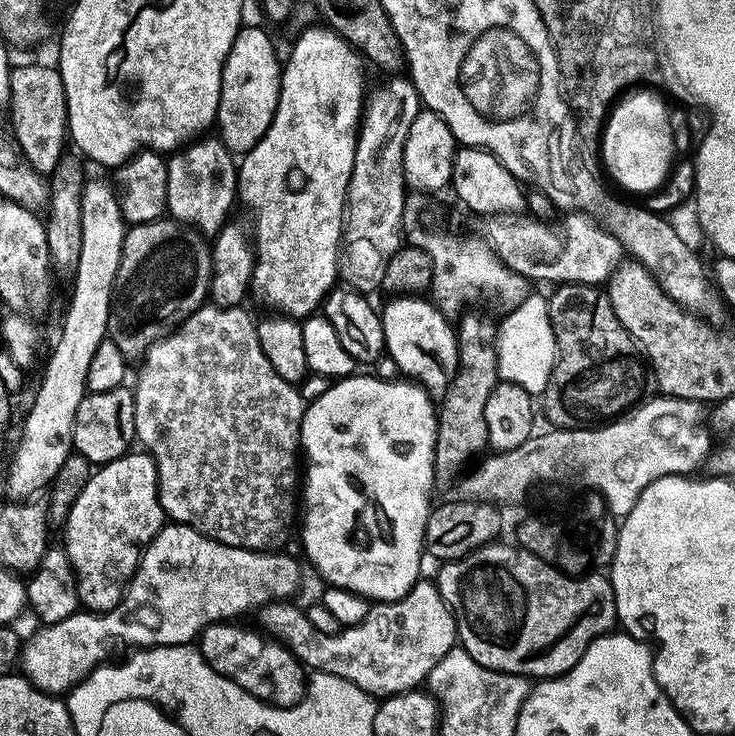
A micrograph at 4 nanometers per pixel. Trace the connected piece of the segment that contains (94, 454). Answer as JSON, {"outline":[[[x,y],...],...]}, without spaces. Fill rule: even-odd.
{"outline":[[[121,386],[114,390],[88,392],[82,398],[82,406],[78,406],[78,414],[74,414],[73,449],[79,455],[84,456],[93,466],[108,464],[110,461],[124,456],[130,451],[136,440],[135,409],[136,398],[131,387]]]}

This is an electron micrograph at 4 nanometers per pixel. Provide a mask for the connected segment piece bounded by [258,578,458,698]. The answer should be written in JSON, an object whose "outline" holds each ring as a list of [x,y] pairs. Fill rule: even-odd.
{"outline":[[[427,578],[417,580],[416,585],[400,600],[373,603],[363,622],[355,624],[353,628],[344,628],[333,636],[322,634],[322,630],[310,626],[310,618],[305,609],[295,608],[292,602],[273,602],[259,609],[259,616],[264,623],[263,629],[285,644],[305,669],[316,674],[346,678],[354,682],[354,686],[363,688],[373,698],[387,698],[397,696],[400,692],[419,689],[427,681],[430,670],[434,670],[434,666],[438,666],[438,662],[442,662],[446,653],[458,644],[452,611],[446,606],[435,583]]]}

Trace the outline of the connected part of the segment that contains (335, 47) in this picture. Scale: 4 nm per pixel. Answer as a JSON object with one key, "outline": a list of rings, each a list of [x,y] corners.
{"outline":[[[327,26],[320,28],[308,28],[296,40],[288,60],[283,61],[280,73],[280,97],[276,113],[272,119],[270,130],[260,141],[255,144],[249,152],[243,153],[238,164],[238,175],[236,186],[238,189],[238,200],[242,205],[252,211],[256,219],[256,232],[254,228],[254,247],[256,249],[256,269],[252,275],[255,291],[260,291],[270,303],[273,309],[279,310],[289,318],[307,318],[323,305],[325,297],[338,284],[338,261],[342,251],[342,237],[344,234],[344,222],[346,219],[346,205],[348,203],[348,187],[350,186],[350,174],[354,170],[354,150],[356,149],[356,134],[362,119],[362,113],[366,103],[366,87],[364,88],[365,61],[361,53],[352,45],[347,44],[338,33]]]}

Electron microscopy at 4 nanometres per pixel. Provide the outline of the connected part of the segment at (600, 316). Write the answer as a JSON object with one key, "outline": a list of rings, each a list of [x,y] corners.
{"outline":[[[562,284],[555,289],[553,295],[549,295],[548,308],[550,326],[553,327],[554,338],[557,340],[557,356],[554,362],[553,372],[549,376],[549,384],[546,386],[542,395],[544,401],[544,412],[542,408],[542,416],[549,420],[549,425],[556,428],[574,428],[583,429],[585,426],[596,426],[601,422],[611,421],[613,418],[619,417],[621,414],[629,411],[633,406],[641,403],[642,397],[645,395],[644,383],[649,383],[650,372],[646,367],[645,357],[642,355],[641,349],[638,347],[632,335],[622,326],[622,322],[618,322],[618,314],[614,314],[614,306],[610,306],[610,298],[607,291],[601,290],[599,287],[590,284]]]}

